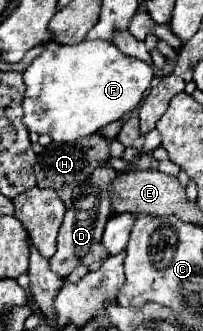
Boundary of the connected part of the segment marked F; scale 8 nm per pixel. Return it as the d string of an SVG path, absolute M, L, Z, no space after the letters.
M84 40L74 46L48 46L24 70L24 124L30 132L50 134L54 142L86 138L132 112L152 78L146 62L122 54L114 44Z

